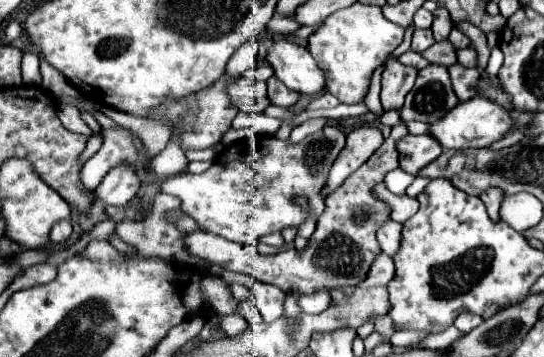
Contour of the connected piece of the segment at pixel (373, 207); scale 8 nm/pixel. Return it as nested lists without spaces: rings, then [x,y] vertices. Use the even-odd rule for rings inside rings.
[[[403,123],[395,125],[391,129],[391,135],[383,141],[383,145],[369,157],[365,165],[361,165],[337,191],[333,191],[327,199],[327,211],[323,211],[323,217],[317,221],[317,229],[309,239],[307,249],[287,249],[279,251],[275,255],[261,255],[257,247],[253,245],[235,245],[227,241],[225,237],[219,237],[215,233],[205,231],[191,231],[183,233],[181,241],[187,247],[187,251],[195,257],[201,257],[213,265],[225,265],[231,271],[245,271],[259,281],[271,283],[279,287],[285,293],[299,293],[299,295],[311,295],[315,291],[327,291],[335,293],[345,285],[357,285],[367,277],[367,271],[375,259],[375,255],[381,251],[375,233],[381,227],[383,221],[389,219],[389,207],[373,197],[373,187],[383,181],[383,177],[399,167],[399,151],[395,149],[397,141],[409,135],[407,127]],[[363,211],[365,219],[361,223],[355,221],[355,213]]]

